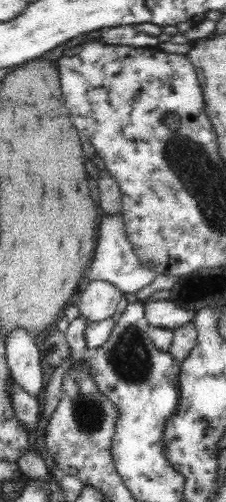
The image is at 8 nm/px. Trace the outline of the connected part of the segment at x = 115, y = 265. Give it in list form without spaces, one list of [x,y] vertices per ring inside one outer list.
[[[117,213],[117,216],[103,216],[101,224],[98,224],[99,233],[96,234],[96,248],[93,255],[93,261],[90,263],[89,283],[107,281],[117,285],[119,291],[124,295],[127,293],[135,294],[141,288],[145,288],[155,280],[156,273],[154,270],[142,265],[139,256],[132,250],[127,233],[124,232],[125,223],[123,223],[123,214]]]

